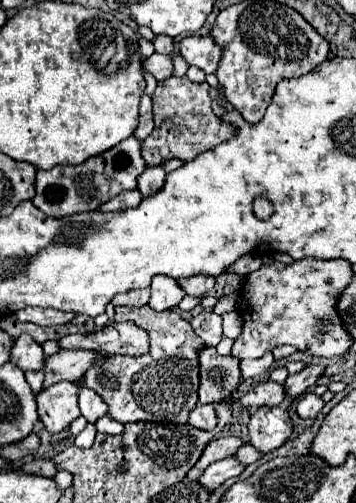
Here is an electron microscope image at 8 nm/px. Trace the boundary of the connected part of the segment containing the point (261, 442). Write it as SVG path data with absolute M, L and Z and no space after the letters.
M257 409L249 421L249 443L261 453L267 455L279 449L291 435L293 423L287 409Z

